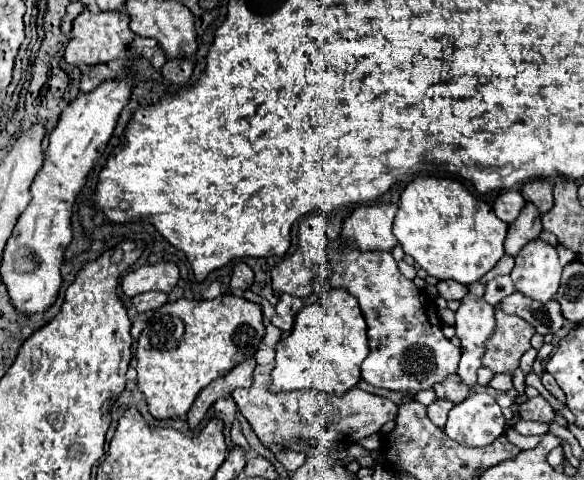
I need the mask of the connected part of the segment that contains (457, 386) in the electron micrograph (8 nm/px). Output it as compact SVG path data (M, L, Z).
M451 375L451 379L445 379L443 383L437 383L433 387L433 391L435 391L435 395L439 399L449 399L453 403L461 403L461 401L465 401L471 395L473 387L465 385L459 375Z

